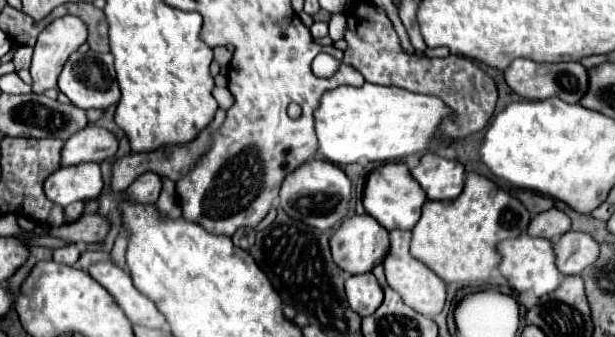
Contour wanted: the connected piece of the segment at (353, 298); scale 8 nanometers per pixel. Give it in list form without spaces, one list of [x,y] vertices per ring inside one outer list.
[[[373,273],[351,275],[345,281],[345,291],[347,291],[347,301],[351,309],[355,309],[355,313],[359,313],[361,317],[375,313],[375,309],[383,301],[383,289],[379,287]]]

